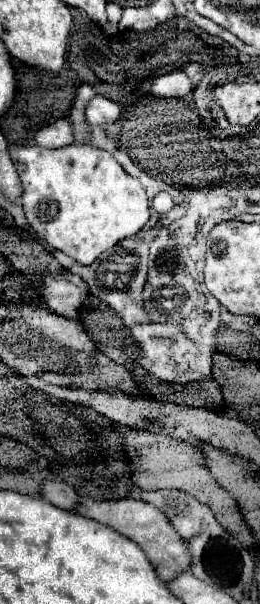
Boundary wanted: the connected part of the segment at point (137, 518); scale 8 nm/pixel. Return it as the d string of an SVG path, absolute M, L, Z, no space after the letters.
M86 497L80 503L76 503L74 511L84 515L84 517L96 519L98 523L104 523L104 525L112 527L114 531L118 531L126 539L140 545L140 549L148 555L152 567L156 569L156 575L158 575L160 581L170 581L176 573L188 569L188 549L184 549L184 541L172 529L168 517L160 509L156 509L154 505L130 499L130 497L108 499L108 501Z

